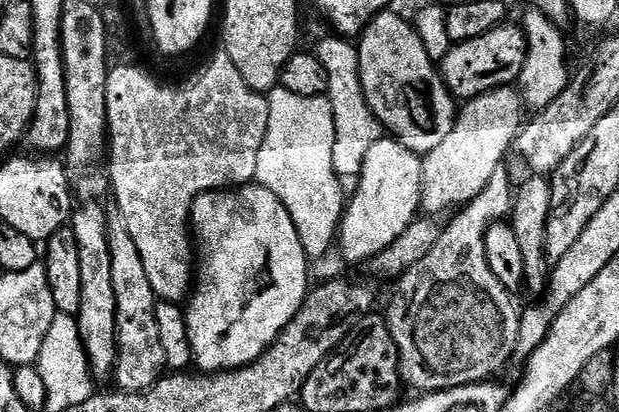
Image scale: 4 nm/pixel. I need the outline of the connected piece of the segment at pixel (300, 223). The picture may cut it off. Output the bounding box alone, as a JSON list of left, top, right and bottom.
[256,86,347,261]

